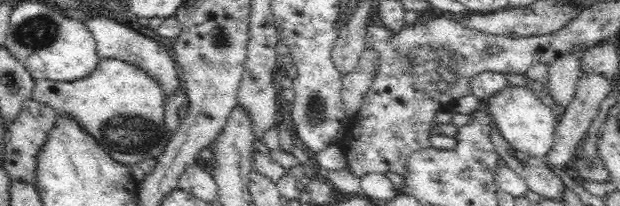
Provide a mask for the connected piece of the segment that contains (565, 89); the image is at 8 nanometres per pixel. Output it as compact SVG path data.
M582 51L559 57L553 65L548 66L548 83L549 95L557 107L561 107L563 112L566 107L573 101L576 86L580 79L580 60Z

